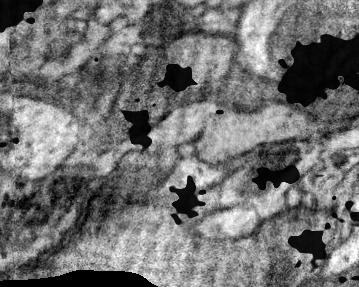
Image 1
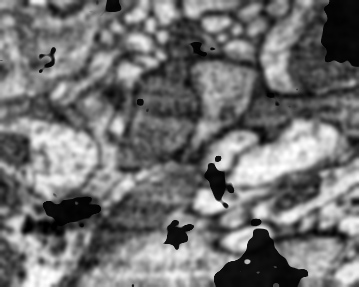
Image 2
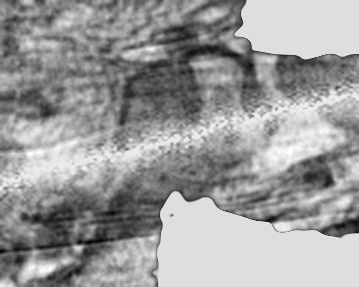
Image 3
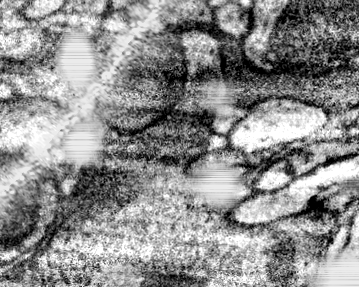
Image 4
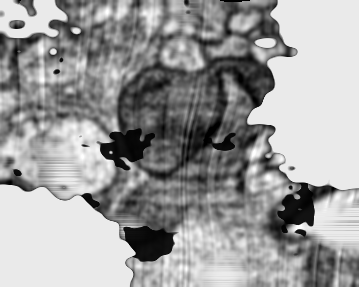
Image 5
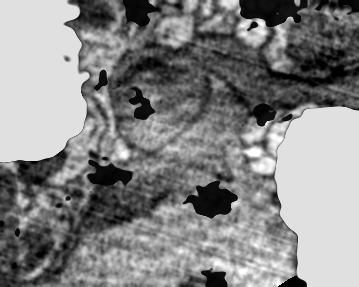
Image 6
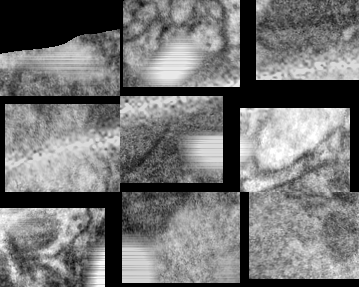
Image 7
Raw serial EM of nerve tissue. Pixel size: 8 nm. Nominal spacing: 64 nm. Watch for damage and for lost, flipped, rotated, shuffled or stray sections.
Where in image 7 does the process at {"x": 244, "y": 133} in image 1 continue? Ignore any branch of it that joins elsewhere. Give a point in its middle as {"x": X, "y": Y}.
{"x": 295, "y": 125}

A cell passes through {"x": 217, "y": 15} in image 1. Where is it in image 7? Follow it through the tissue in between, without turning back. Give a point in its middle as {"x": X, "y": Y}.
{"x": 209, "y": 38}

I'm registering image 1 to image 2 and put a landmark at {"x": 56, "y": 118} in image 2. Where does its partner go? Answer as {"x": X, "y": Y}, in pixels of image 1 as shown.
{"x": 40, "y": 95}

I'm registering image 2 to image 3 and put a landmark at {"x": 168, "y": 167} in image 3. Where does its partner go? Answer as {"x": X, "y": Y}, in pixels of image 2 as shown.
{"x": 161, "y": 179}

